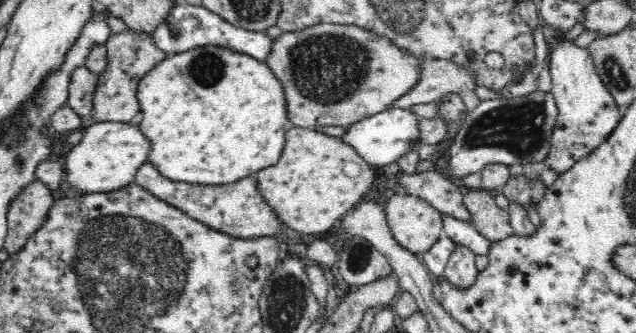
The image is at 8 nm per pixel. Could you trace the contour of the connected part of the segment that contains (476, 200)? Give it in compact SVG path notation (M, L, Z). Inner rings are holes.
M464 189L462 200L469 210L467 222L489 241L500 242L514 234L507 210L499 208L486 189Z

